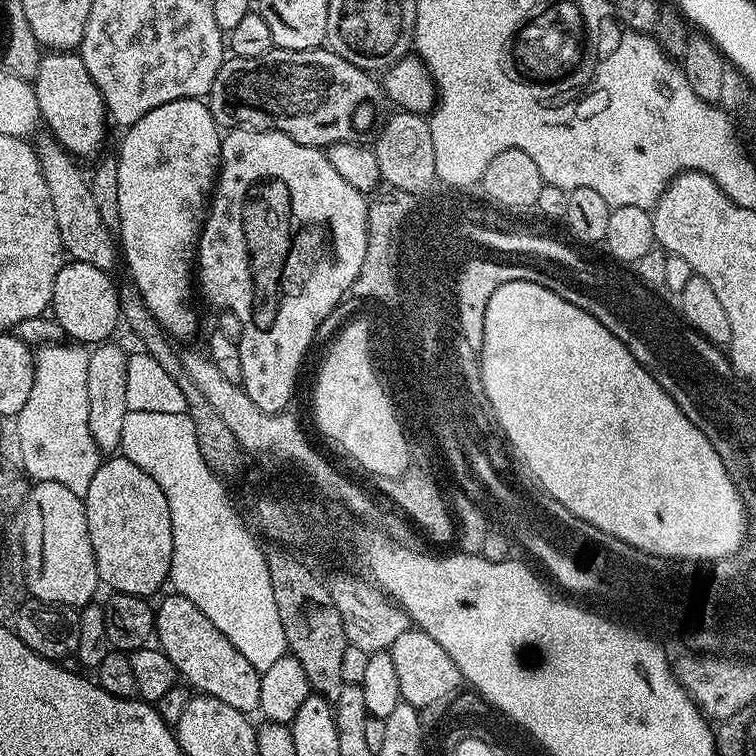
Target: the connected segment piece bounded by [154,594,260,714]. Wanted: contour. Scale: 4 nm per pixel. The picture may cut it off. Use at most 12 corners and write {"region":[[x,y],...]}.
{"region":[[179,594],[154,608],[154,640],[197,693],[242,713],[260,673]]}

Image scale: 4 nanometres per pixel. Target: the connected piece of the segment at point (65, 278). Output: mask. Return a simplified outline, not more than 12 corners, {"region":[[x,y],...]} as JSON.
{"region":[[72,260],[54,278],[51,315],[81,346],[120,328],[117,281]]}

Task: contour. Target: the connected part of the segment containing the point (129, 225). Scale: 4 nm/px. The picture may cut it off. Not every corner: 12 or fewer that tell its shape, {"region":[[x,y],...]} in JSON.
{"region":[[203,99],[123,133],[118,244],[169,337],[194,261],[220,163]]}

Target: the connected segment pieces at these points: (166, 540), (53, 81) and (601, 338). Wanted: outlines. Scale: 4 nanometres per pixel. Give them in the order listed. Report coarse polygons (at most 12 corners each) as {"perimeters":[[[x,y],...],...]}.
{"perimeters":[[[116,454],[83,502],[101,585],[152,598],[172,571],[162,486]],[[49,51],[40,119],[73,158],[101,155],[104,99],[75,51]],[[586,310],[482,313],[480,381],[532,479],[667,561],[748,515],[722,458]]]}

